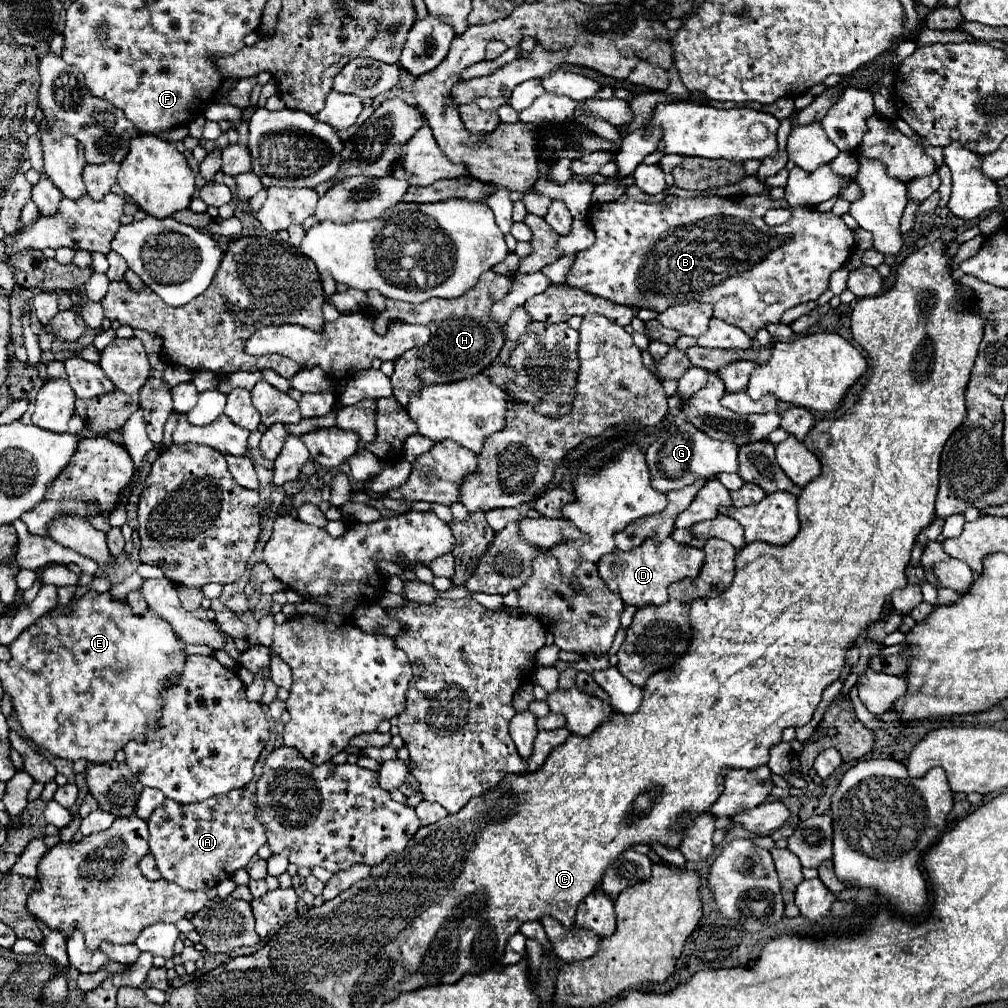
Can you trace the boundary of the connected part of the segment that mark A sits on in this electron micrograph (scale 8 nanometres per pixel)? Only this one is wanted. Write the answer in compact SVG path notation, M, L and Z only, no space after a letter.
M248 788L232 790L220 798L208 798L196 802L196 806L180 806L180 802L164 800L148 818L150 828L150 852L156 858L158 870L164 880L176 882L184 890L208 890L220 880L230 878L238 868L244 868L250 858L266 844L266 828L256 820L256 796Z

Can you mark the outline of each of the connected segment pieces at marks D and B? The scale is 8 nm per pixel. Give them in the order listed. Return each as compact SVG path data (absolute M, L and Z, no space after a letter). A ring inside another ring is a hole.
M668 536L664 542L656 542L656 540L644 540L638 548L634 550L628 550L628 552L612 552L608 554L606 558L602 558L598 562L598 572L602 576L602 580L608 584L608 588L612 592L618 592L620 598L626 602L626 604L634 604L636 608L640 606L646 606L646 604L664 604L668 602L668 586L676 580L682 580L682 578L696 578L700 566L704 562L704 552L700 548L694 548L694 546L684 546L680 542L676 542L672 536Z
M760 194L760 196L736 196L736 198L720 198L720 196L710 196L710 198L674 198L672 204L668 204L666 208L660 208L658 204L644 204L644 202L636 202L628 196L620 196L616 202L604 202L604 204L592 204L590 212L588 212L588 220L590 226L596 234L596 240L590 248L582 250L576 254L566 280L562 282L562 286L572 286L572 288L582 288L588 290L590 294L596 294L600 298L618 302L618 304L628 304L628 306L638 306L638 308L648 308L648 310L656 310L662 312L664 308L676 306L676 304L688 304L688 302L706 302L714 308L714 318L724 320L728 324L738 326L740 330L744 330L750 338L756 336L756 332L760 328L766 328L768 322L778 322L780 316L784 314L784 310L798 306L802 302L808 300L816 300L820 294L826 292L828 288L828 278L832 272L836 272L838 268L842 268L846 264L846 260L850 258L850 254L856 248L854 242L854 230L848 228L840 216L834 216L832 212L820 212L816 208L810 206L788 206L788 202L784 200L774 200L768 194ZM770 208L788 208L792 212L792 218L782 224L782 226L766 226L764 224L764 214Z

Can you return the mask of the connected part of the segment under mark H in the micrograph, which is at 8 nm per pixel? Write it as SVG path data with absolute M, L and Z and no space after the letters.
M492 270L488 274L480 276L480 282L468 294L462 294L460 298L430 298L422 304L408 304L408 302L396 302L386 300L386 310L380 312L380 322L386 322L386 318L410 318L410 312L418 312L418 318L432 318L430 320L430 332L434 334L430 344L426 348L420 348L418 352L402 354L396 360L394 374L392 374L392 386L394 386L394 398L406 406L408 394L420 390L428 384L440 384L440 382L456 382L470 378L472 374L482 372L488 364L494 362L494 358L500 354L504 346L504 334L498 324L494 324L488 318L492 302L502 298L510 288L510 278L500 276Z

